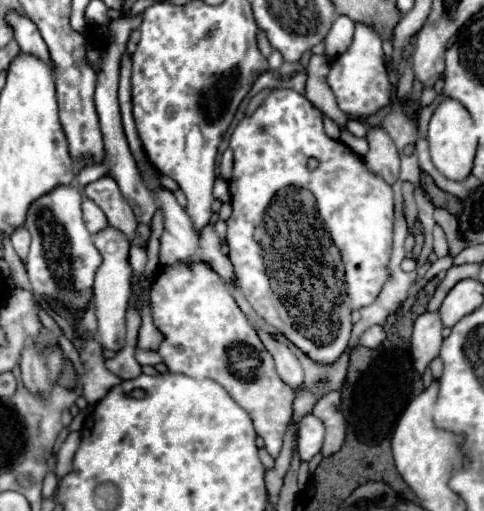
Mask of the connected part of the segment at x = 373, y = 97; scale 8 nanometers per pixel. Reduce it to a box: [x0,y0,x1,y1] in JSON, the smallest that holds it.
[327,24,389,116]

